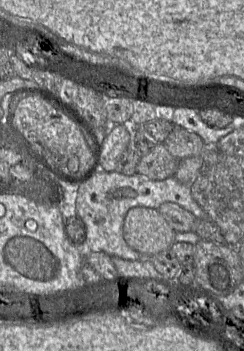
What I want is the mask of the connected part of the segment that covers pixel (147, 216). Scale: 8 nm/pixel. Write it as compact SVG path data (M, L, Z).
M133 207L124 218L124 240L142 256L168 250L175 242L175 233L158 209Z

